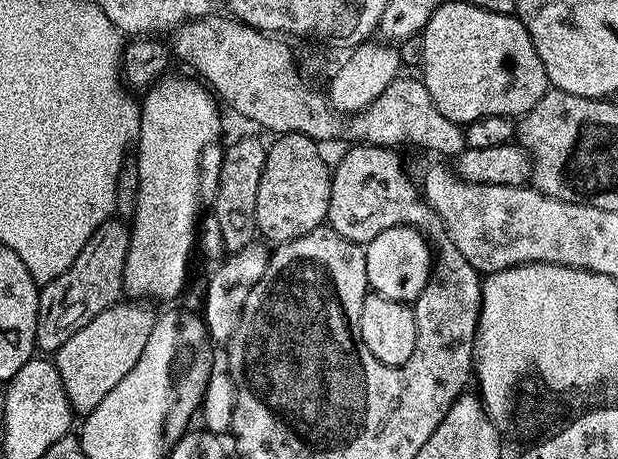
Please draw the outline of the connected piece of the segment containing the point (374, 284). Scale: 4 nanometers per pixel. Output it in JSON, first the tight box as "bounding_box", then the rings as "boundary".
{"bounding_box":[364,225,434,303],"boundary":[[[415,225],[390,227],[388,230],[374,235],[374,239],[370,239],[368,244],[364,246],[364,254],[366,255],[364,279],[367,288],[380,297],[405,303],[415,303],[422,295],[422,291],[428,288],[428,279],[432,276],[434,268],[434,249],[428,238]]]}

